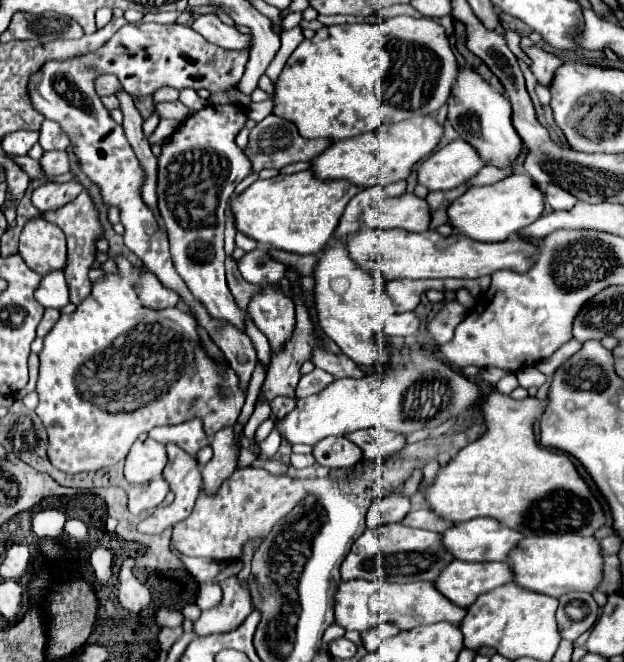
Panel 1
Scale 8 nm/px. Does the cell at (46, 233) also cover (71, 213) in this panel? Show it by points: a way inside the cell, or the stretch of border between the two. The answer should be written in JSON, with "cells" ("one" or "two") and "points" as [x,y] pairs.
{"cells":"two","points":[[42,214],[46,220],[59,225],[65,234],[67,240],[67,262],[63,269]]}

